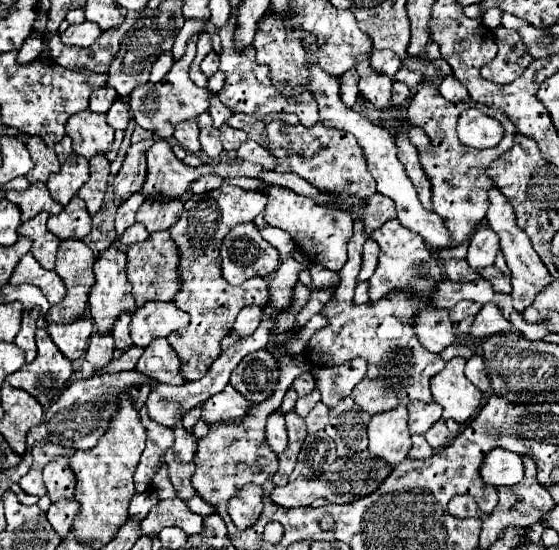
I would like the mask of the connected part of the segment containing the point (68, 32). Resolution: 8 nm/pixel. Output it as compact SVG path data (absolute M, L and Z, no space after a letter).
M83 21L81 25L69 25L69 29L65 29L61 33L61 41L67 45L79 45L79 47L89 47L95 43L95 39L101 35L101 29L91 23L91 21Z

